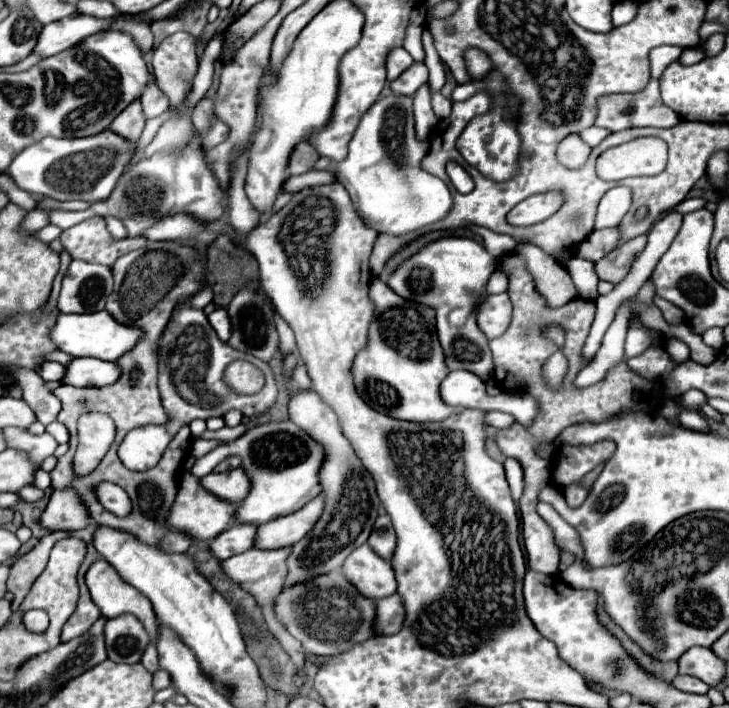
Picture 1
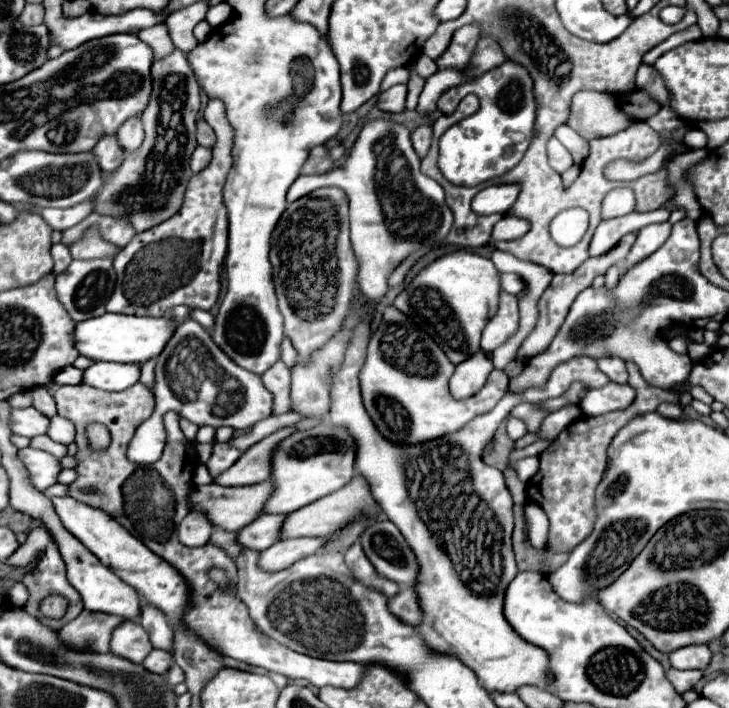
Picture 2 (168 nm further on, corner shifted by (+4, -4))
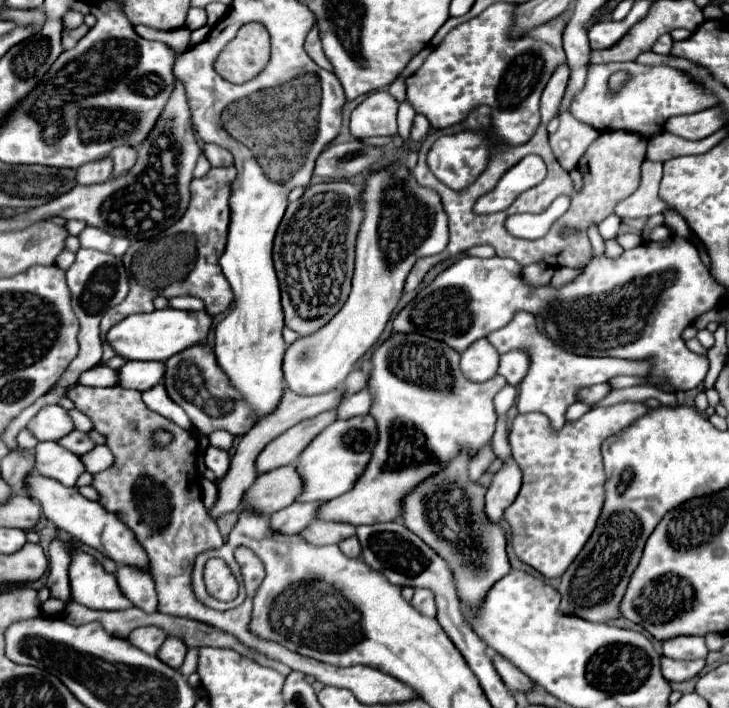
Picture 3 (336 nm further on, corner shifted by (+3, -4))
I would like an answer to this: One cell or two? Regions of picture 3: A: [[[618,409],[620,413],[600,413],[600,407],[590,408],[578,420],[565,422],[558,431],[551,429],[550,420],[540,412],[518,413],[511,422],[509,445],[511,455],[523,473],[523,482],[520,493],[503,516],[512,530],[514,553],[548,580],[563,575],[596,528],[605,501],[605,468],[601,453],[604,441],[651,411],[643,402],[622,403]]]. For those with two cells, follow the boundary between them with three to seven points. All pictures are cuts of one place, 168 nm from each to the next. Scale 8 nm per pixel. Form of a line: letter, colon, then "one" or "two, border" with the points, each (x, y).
A: one

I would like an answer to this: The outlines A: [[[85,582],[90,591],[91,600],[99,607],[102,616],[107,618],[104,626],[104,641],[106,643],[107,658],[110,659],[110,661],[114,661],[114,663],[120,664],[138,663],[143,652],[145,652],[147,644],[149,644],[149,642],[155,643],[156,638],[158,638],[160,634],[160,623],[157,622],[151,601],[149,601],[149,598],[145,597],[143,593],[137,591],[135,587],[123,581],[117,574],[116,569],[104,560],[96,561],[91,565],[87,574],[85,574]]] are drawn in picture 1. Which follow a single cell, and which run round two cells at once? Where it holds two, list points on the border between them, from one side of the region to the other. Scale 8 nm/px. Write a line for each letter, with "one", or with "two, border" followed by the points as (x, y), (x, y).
A: two, border (107, 618), (124, 612), (132, 614), (141, 623), (150, 641)

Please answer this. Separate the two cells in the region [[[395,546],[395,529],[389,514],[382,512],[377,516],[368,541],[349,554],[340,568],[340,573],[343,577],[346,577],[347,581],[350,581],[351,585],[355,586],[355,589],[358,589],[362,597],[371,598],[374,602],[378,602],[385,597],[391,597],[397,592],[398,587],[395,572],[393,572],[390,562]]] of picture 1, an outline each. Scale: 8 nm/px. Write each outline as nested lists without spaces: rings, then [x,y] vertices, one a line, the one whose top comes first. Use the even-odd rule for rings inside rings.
[[[382,512],[377,516],[371,536],[366,543],[379,557],[391,560],[396,546],[396,533],[389,514]]]
[[[366,542],[343,562],[340,573],[362,597],[378,602],[397,592],[398,583],[390,560],[379,557]]]

